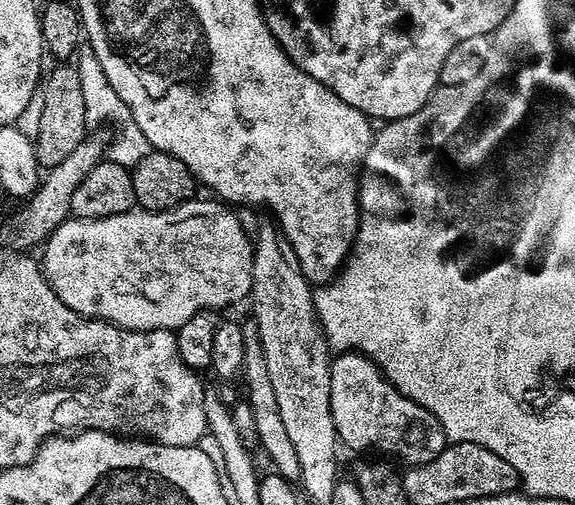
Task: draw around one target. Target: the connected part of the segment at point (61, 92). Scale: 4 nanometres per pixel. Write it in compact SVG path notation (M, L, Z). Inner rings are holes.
M68 62L57 63L55 67L56 69L49 76L47 73L42 80L40 88L43 97L42 118L39 120L38 136L34 141L37 162L44 170L62 163L90 132L78 70Z

